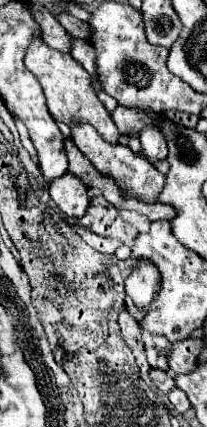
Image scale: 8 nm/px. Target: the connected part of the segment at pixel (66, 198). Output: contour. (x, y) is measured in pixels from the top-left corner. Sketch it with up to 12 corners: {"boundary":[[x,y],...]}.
{"boundary":[[72,173],[50,183],[50,197],[64,217],[80,219],[90,203]]}

